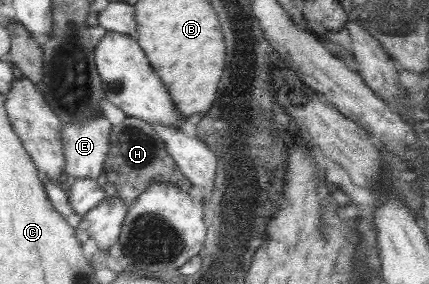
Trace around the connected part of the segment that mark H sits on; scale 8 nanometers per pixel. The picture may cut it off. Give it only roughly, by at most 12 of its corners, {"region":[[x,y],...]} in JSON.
{"region":[[144,121],[111,126],[102,164],[128,209],[152,183],[191,184]]}

